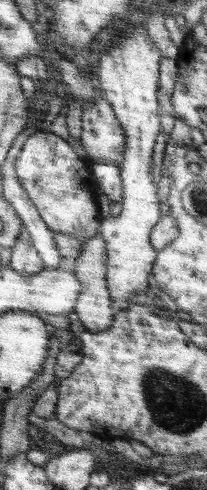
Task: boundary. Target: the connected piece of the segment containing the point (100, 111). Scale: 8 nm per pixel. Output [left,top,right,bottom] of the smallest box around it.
[80,96,126,164]

